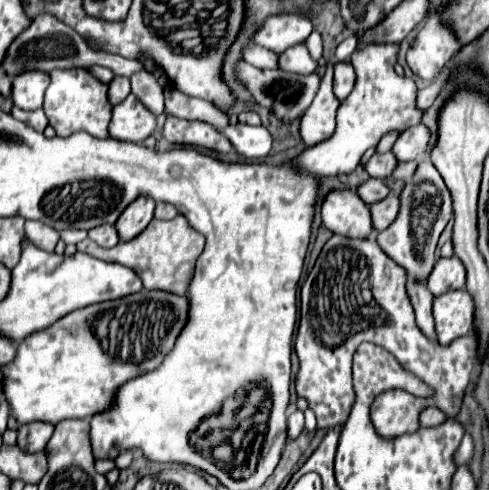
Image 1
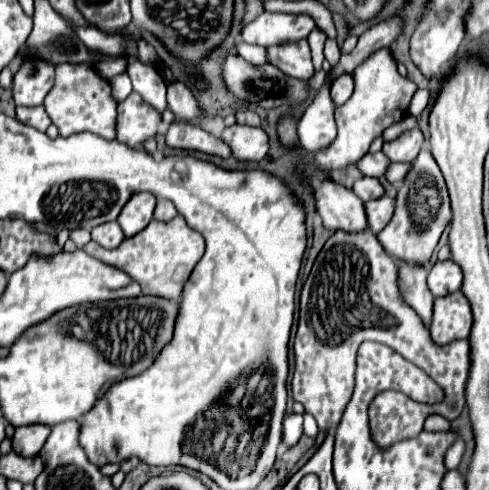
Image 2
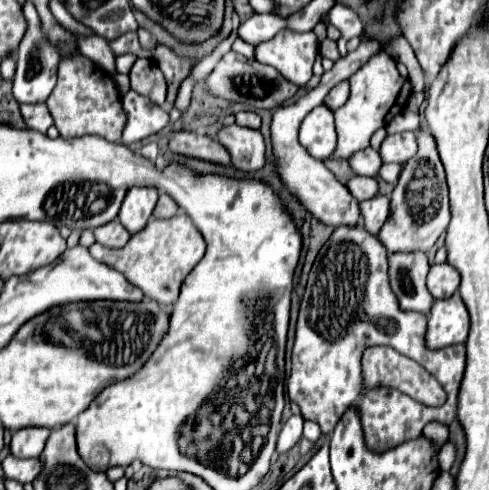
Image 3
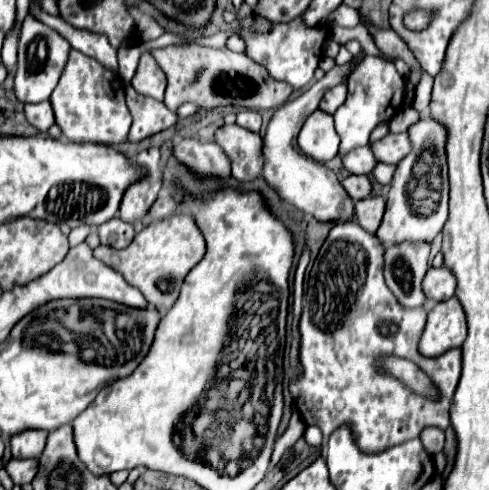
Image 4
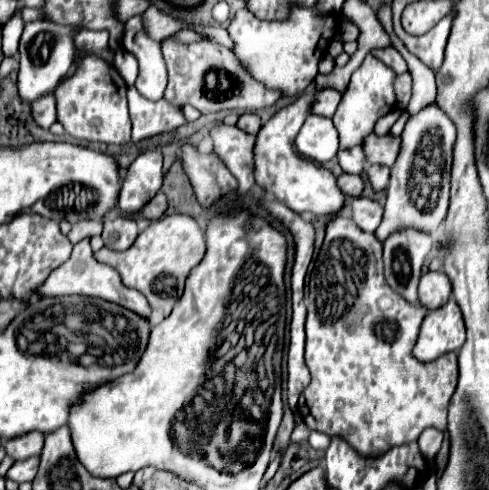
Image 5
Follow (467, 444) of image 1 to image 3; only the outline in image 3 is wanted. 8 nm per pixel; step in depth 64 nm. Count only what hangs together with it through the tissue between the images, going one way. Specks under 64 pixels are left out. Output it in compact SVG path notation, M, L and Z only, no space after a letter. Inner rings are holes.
M446 442L440 452L438 452L438 464L440 464L440 470L448 472L452 468L452 462L454 462L454 456L456 456L456 450L454 450L454 444L452 442Z

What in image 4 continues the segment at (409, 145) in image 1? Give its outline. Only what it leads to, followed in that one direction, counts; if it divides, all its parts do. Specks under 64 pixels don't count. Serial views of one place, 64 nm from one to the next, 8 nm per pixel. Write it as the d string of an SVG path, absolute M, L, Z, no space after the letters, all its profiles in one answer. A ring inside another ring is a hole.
M386 134L382 140L372 142L370 150L376 162L384 164L398 164L408 154L408 134Z

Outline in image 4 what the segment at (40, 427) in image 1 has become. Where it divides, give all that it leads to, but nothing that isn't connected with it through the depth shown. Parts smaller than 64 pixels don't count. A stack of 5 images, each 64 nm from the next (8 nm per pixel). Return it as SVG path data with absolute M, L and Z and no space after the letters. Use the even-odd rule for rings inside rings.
M20 432L20 436L12 436L10 450L14 458L40 458L44 444L46 444L46 432Z

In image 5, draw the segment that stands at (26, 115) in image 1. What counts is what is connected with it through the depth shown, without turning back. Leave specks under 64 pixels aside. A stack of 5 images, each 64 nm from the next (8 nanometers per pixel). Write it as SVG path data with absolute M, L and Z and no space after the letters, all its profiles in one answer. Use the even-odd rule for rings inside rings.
M54 94L36 100L32 104L32 114L34 114L36 124L40 124L42 128L48 130L56 122L56 98L54 98Z

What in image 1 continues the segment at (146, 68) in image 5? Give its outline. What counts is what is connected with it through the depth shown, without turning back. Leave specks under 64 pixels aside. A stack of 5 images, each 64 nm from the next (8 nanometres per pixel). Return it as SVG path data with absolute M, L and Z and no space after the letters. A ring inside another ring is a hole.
M138 70L132 74L132 94L156 116L164 112L164 90L158 84L156 76L148 70Z

